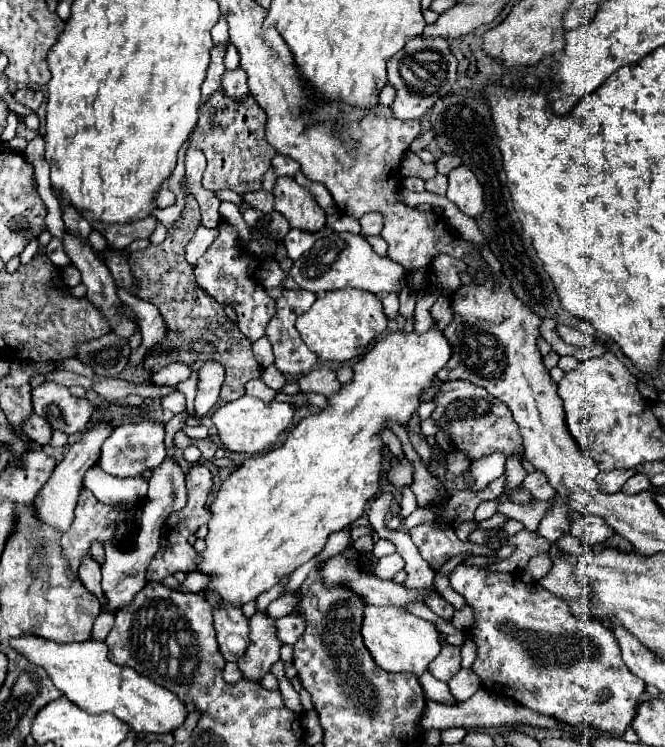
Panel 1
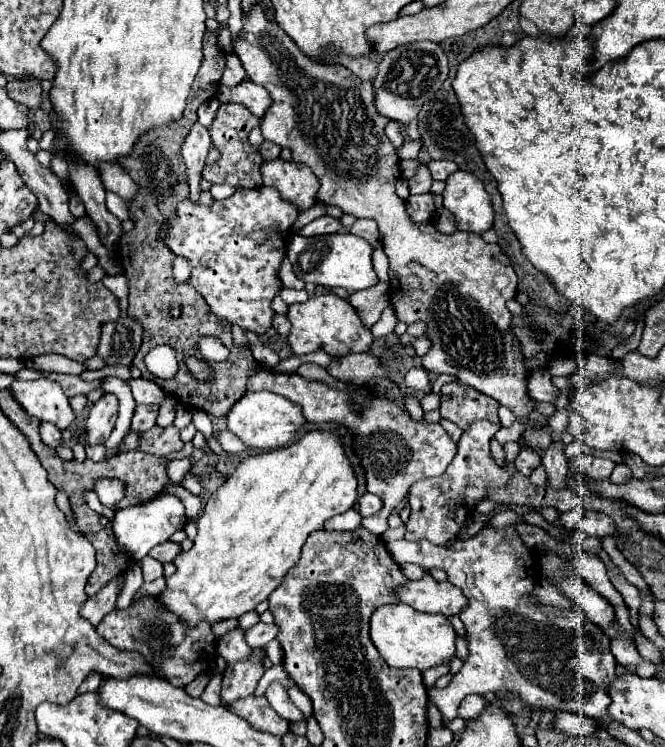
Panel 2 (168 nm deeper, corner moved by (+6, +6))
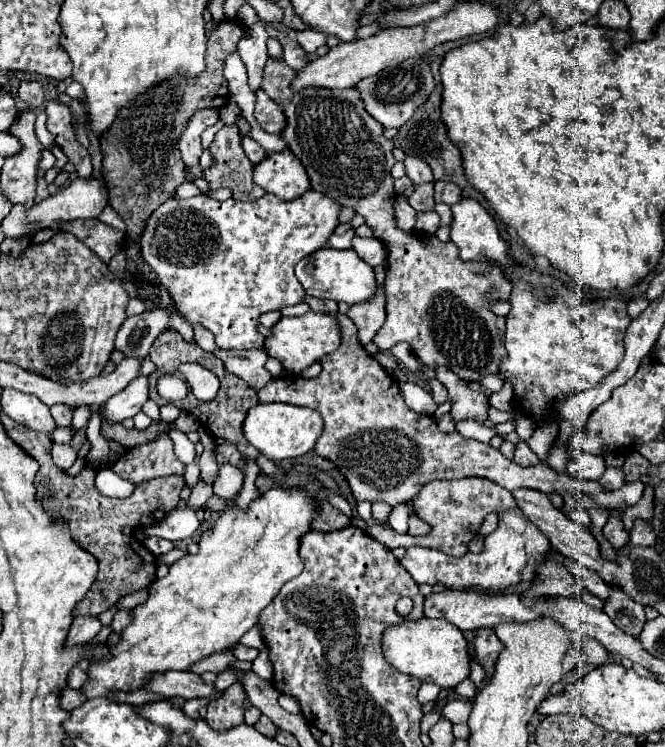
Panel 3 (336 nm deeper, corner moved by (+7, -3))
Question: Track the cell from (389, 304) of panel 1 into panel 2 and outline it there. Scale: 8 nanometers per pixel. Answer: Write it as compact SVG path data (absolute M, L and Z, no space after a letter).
M389 306L389 310L383 312L383 318L381 318L375 326L371 326L371 334L373 334L375 338L381 338L381 336L393 332L395 324L397 324L397 322L395 322L395 314L391 314L391 306Z

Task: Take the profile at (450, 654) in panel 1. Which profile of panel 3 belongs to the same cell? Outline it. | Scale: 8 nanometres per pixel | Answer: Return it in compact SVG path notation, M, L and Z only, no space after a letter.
M422 683L420 691L418 691L418 701L424 705L428 701L436 701L440 693L440 687L434 687L434 683Z

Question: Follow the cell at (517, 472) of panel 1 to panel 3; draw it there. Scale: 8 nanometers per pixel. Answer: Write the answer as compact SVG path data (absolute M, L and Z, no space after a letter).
M504 379L504 387L500 393L492 393L488 397L490 405L498 411L510 411L512 409L512 399L514 399L514 391L512 391L512 383L508 379Z

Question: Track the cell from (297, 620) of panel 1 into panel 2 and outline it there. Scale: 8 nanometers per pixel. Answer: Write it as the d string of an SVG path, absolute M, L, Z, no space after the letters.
M255 624L249 630L245 630L245 640L251 648L265 648L267 642L271 642L277 636L277 626L275 624Z

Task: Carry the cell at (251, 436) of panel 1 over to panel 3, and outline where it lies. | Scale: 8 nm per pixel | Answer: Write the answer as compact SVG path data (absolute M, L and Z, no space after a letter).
M258 403L248 411L246 423L242 423L244 439L254 445L272 461L294 459L308 453L322 433L322 417L318 411L308 407L298 407L290 403Z

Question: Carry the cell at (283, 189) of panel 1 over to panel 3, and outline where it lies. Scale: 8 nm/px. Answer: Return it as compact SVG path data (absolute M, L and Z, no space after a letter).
M290 149L272 153L254 165L254 183L284 201L298 199L310 189L310 179Z

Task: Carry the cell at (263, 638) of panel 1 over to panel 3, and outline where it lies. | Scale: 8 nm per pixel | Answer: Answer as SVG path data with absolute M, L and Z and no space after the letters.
M240 683L230 685L222 695L208 705L206 721L210 727L224 731L230 727L236 727L244 723L244 711L246 711L246 693Z

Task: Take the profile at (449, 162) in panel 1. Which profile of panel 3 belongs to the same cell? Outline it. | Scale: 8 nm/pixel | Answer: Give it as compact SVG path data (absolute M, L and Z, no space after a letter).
M436 181L434 183L434 199L446 205L452 205L460 199L460 187L456 187L456 183L446 183L446 181Z

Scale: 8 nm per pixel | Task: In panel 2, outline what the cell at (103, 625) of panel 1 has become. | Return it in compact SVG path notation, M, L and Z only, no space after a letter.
M89 674L87 678L85 678L85 682L79 686L79 694L83 694L83 692L95 692L97 688L99 688L99 684L101 684L101 674Z

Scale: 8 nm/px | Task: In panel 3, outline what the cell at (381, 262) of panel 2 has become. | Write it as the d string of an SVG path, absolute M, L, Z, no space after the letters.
M384 287L380 291L376 291L368 301L352 305L348 309L348 317L358 325L360 343L366 345L368 341L372 341L372 337L382 327L384 317L386 317L386 295L384 295Z

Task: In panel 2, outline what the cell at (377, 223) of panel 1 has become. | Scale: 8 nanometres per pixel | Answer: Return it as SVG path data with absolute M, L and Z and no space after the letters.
M357 220L351 230L351 234L367 240L373 248L381 248L381 236L379 236L379 230L377 230L377 222L375 220Z

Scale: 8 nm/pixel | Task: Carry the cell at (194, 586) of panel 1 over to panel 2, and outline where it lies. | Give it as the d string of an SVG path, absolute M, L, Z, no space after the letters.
M159 578L159 580L155 580L155 582L145 582L145 584L137 590L133 602L137 602L137 600L143 598L143 596L159 596L163 590L165 590L165 578Z

